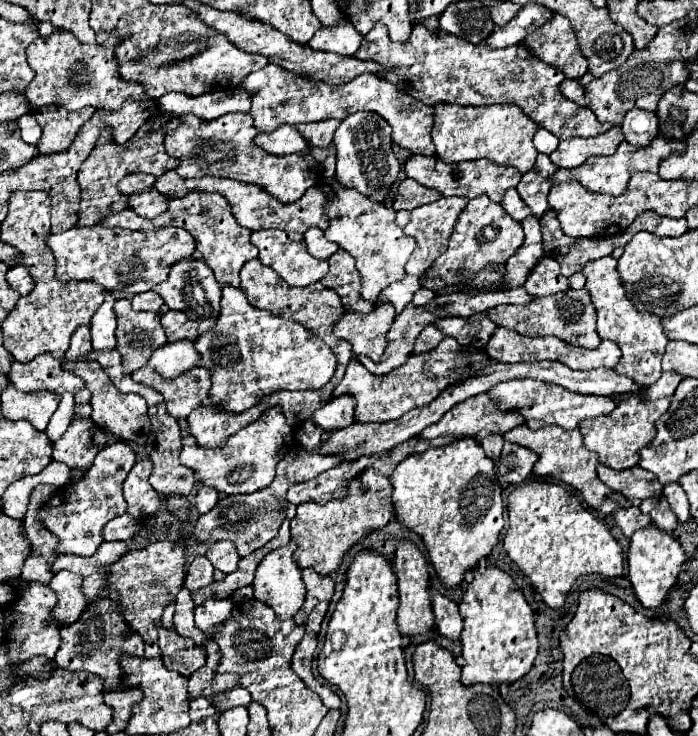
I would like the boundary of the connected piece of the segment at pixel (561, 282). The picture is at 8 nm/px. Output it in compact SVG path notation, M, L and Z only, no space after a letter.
M544 256L530 272L524 288L532 296L550 296L570 290L570 282L560 274L560 264L554 258Z

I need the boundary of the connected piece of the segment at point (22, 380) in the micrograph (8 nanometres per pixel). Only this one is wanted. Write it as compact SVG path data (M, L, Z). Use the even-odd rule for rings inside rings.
M40 354L32 362L12 362L12 370L8 374L10 382L22 392L34 390L50 390L62 396L64 392L78 392L84 386L84 380L72 372L60 368L60 362L52 358L52 354Z

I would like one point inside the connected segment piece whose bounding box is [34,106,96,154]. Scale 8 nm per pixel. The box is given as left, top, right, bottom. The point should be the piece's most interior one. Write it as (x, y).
(59, 127)

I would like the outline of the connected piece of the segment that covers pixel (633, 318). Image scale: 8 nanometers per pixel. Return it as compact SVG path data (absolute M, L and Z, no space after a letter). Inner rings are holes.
M612 256L600 258L596 262L588 262L588 266L584 266L584 276L586 276L586 290L590 292L592 304L598 310L598 328L596 330L598 330L600 338L616 342L618 348L622 350L622 358L614 370L618 374L632 378L640 386L652 386L662 374L660 362L662 362L664 348L668 344L668 338L662 332L660 318L652 316L652 314L640 314L634 308L634 304L626 298L626 290L620 282L620 274L616 270L616 260Z

